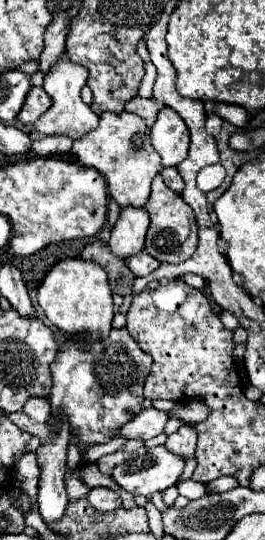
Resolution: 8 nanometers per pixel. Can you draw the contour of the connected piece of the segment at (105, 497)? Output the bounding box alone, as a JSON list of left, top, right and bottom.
[86,488,122,512]

